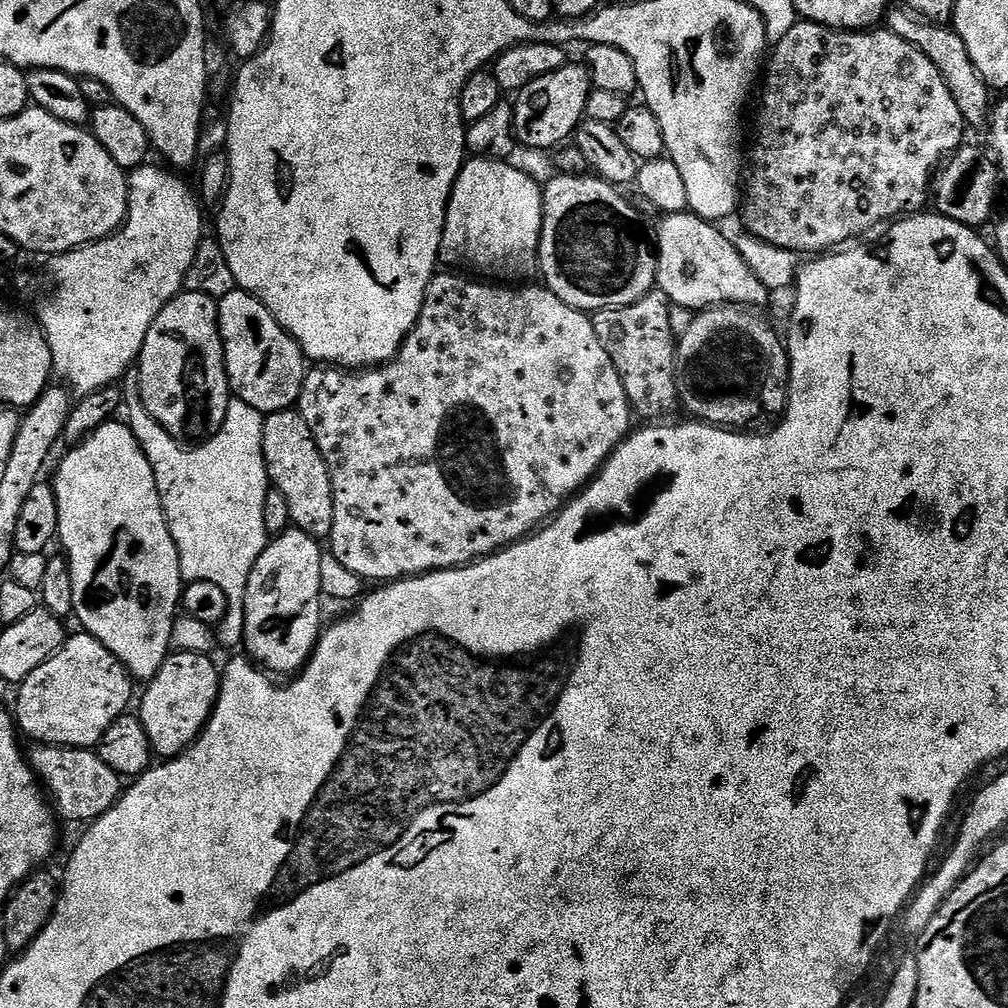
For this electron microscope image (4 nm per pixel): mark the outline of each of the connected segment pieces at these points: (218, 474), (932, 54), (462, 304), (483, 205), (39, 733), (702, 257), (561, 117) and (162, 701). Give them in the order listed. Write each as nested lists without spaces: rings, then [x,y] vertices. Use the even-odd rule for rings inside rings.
[[[139,367],[128,368],[122,381],[122,391],[124,393],[122,408],[125,413],[128,411],[126,423],[132,429],[134,438],[138,438],[140,449],[144,451],[154,470],[154,482],[158,486],[168,529],[176,543],[183,579],[188,582],[209,580],[228,595],[226,614],[214,628],[215,639],[228,648],[234,647],[235,644],[237,647],[238,642],[244,639],[244,595],[250,582],[250,570],[254,570],[254,562],[258,562],[264,545],[270,539],[266,522],[262,522],[262,506],[266,502],[266,494],[270,487],[262,450],[265,413],[254,410],[254,406],[246,406],[246,402],[241,400],[229,399],[226,422],[220,427],[219,432],[199,446],[189,447],[192,449],[187,452],[184,449],[187,447],[177,443],[174,437],[144,409]]]
[[[897,6],[895,8],[893,7],[887,13],[887,31],[893,36],[910,42],[910,46],[922,50],[922,54],[926,54],[926,58],[930,58],[930,62],[934,62],[934,66],[938,66],[946,86],[950,86],[950,94],[954,94],[954,102],[958,105],[958,110],[962,110],[965,125],[969,129],[980,127],[980,129],[983,129],[990,120],[990,103],[988,104],[990,90],[978,74],[978,70],[974,70],[974,62],[970,62],[966,42],[962,42],[962,38],[956,33],[956,29],[951,26],[929,24],[913,16],[903,7]]]
[[[444,270],[432,277],[430,286],[424,291],[424,305],[420,311],[418,322],[412,328],[412,331],[408,333],[408,337],[404,339],[403,346],[400,347],[400,351],[397,352],[393,360],[388,361],[383,366],[367,370],[345,370],[335,366],[316,366],[313,367],[313,372],[311,369],[305,375],[302,382],[302,394],[298,401],[298,411],[300,417],[306,421],[306,426],[310,426],[310,434],[330,470],[330,482],[334,494],[334,526],[326,544],[334,558],[342,566],[352,571],[353,574],[361,576],[365,582],[372,582],[372,580],[380,580],[376,582],[407,580],[409,576],[425,576],[428,572],[444,572],[448,568],[463,568],[466,564],[473,563],[486,556],[492,556],[495,552],[501,552],[502,549],[531,536],[533,532],[543,528],[545,524],[555,518],[563,510],[565,504],[596,477],[596,473],[612,457],[612,451],[624,440],[628,439],[634,428],[634,425],[632,425],[632,420],[634,421],[632,404],[626,398],[622,378],[618,378],[618,370],[614,370],[614,362],[610,362],[610,354],[606,354],[598,334],[594,334],[592,317],[589,313],[579,312],[576,308],[566,306],[566,302],[559,300],[547,286],[539,286],[540,288],[512,288],[516,286],[497,286],[492,282],[471,284],[470,281],[463,280],[460,276],[463,275]]]
[[[465,159],[448,203],[441,265],[452,270],[469,268],[496,282],[512,282],[523,264],[537,259],[544,225],[544,194],[534,177],[514,165],[506,160]]]
[[[83,630],[77,633],[77,636],[69,635],[64,645],[18,686],[14,723],[36,744],[95,749],[102,734],[129,711],[134,687],[132,677],[98,638]]]
[[[691,211],[679,212],[661,219],[660,229],[655,229],[656,282],[659,291],[665,292],[677,309],[719,308],[726,304],[760,306],[770,299],[770,293],[750,266],[738,254],[731,239],[719,232],[715,223],[692,215]]]
[[[569,62],[550,74],[542,74],[542,78],[534,78],[534,82],[514,96],[512,113],[517,141],[523,147],[525,144],[528,148],[551,150],[559,149],[565,142],[571,141],[585,119],[584,107],[592,89],[592,79],[583,63]]]
[[[173,651],[162,662],[158,674],[147,681],[145,688],[148,689],[140,700],[138,715],[142,726],[146,726],[146,738],[150,738],[150,746],[157,757],[181,756],[208,725],[220,693],[222,675],[212,658],[208,654]]]

